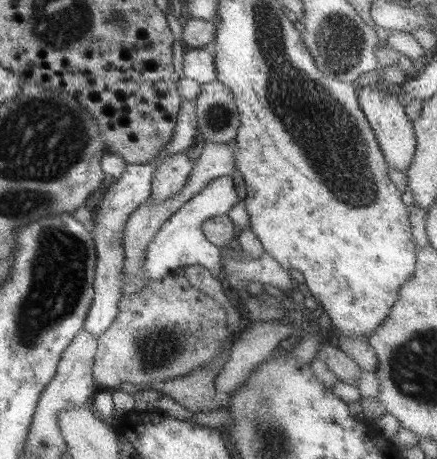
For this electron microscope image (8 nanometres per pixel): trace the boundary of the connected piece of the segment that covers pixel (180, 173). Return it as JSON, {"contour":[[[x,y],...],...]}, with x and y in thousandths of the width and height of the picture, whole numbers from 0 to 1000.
{"contour":[[[423,331],[382,340],[348,377],[346,436],[355,444],[382,440],[387,431],[414,418],[442,364]]]}

